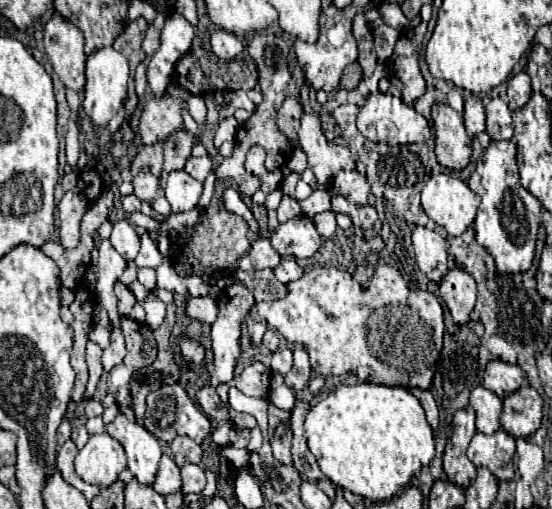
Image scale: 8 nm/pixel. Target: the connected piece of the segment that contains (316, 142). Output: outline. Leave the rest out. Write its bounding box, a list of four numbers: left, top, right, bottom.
[298,113,354,187]

